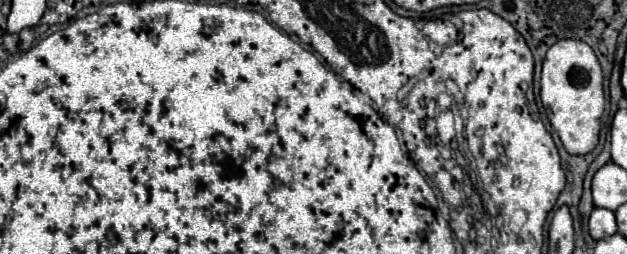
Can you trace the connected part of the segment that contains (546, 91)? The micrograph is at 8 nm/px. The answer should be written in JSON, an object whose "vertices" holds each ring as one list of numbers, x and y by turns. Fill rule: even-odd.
{"vertices":[[558,40,548,48,542,64,540,98,542,104,548,106,548,120,568,154,588,154,596,148,606,98,602,88,600,62,586,42]]}

